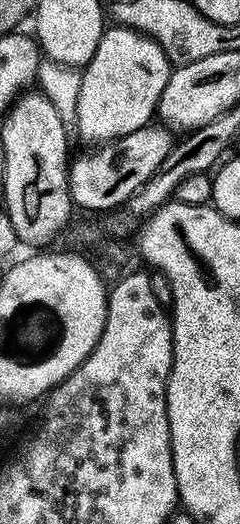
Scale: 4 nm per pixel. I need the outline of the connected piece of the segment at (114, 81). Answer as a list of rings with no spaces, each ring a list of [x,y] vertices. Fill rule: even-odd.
[[[110,25],[101,34],[95,56],[80,71],[77,108],[78,139],[89,144],[113,144],[154,121],[159,96],[167,88],[171,63],[153,38],[126,26]]]

